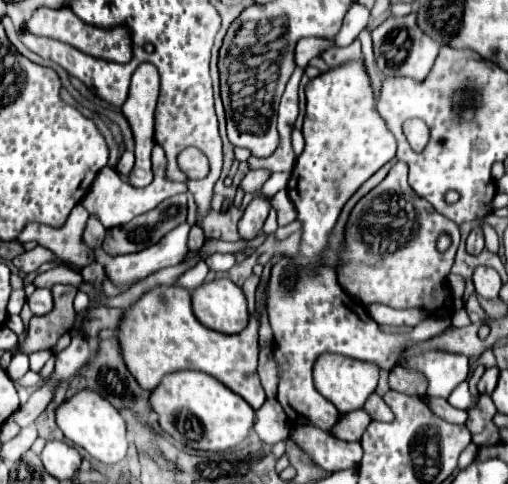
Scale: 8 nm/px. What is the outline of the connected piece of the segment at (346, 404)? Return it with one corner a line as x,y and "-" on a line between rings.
324,353
318,357
318,361
314,365
314,383
316,383
316,389
330,403
334,403
340,413
350,413
350,411
362,409
366,399
374,393
374,389
378,385
378,371
380,369
374,363
356,361
356,359
350,359
344,355

